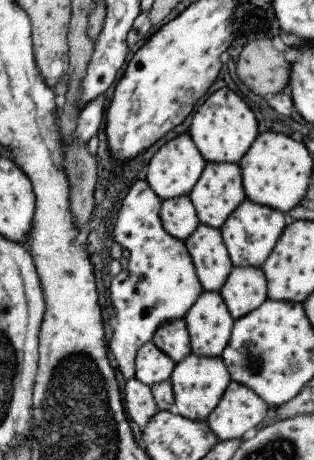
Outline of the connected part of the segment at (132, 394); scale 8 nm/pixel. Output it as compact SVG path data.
M129 379L123 386L123 404L125 414L133 424L143 428L146 422L157 412L158 408L149 385L137 379Z

